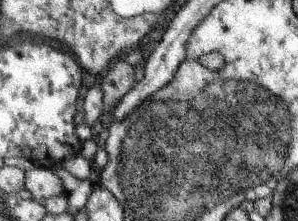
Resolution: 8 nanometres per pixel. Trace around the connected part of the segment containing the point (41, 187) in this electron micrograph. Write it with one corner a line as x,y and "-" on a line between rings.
37,165
28,171
27,189
38,201
65,195
64,182
54,170

